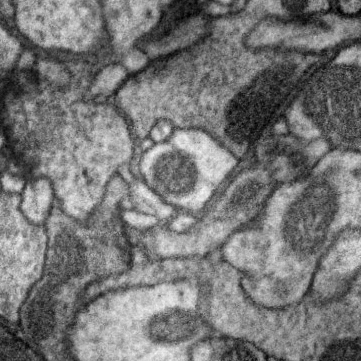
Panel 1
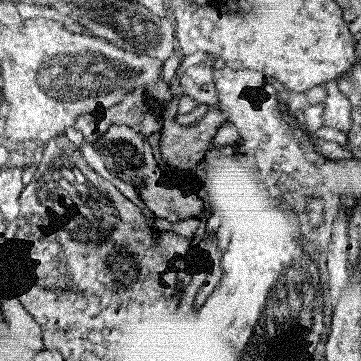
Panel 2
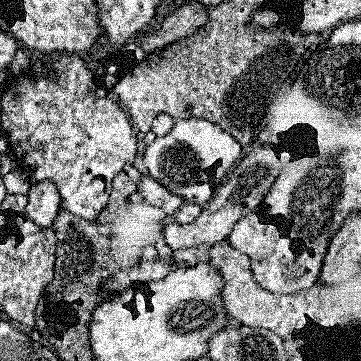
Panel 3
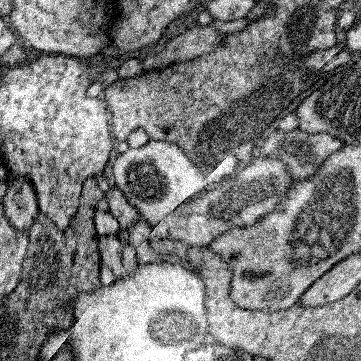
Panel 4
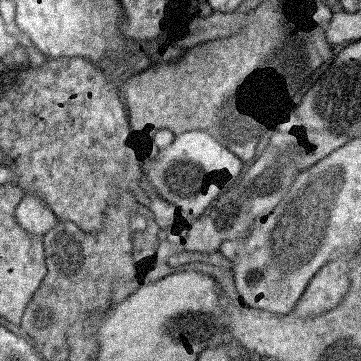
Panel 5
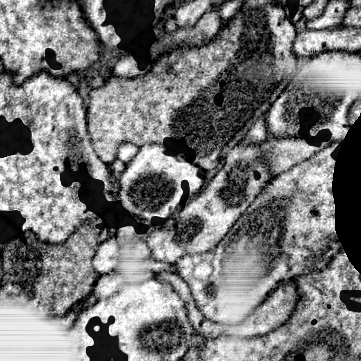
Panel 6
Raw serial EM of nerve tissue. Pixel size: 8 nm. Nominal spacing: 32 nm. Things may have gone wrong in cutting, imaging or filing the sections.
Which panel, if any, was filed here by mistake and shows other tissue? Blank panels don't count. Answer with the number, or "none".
2

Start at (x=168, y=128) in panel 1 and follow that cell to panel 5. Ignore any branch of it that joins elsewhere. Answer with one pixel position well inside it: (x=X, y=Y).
(x=163, y=138)

